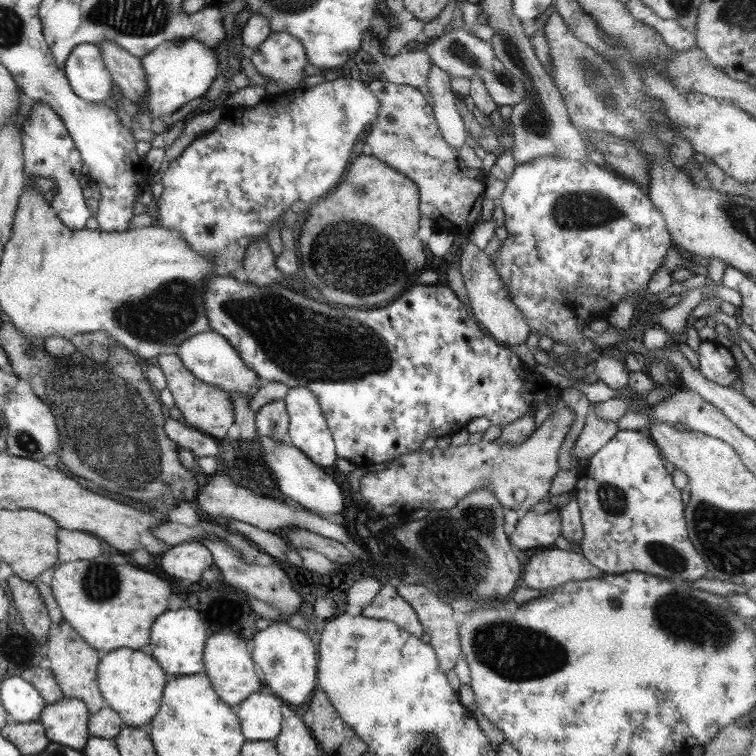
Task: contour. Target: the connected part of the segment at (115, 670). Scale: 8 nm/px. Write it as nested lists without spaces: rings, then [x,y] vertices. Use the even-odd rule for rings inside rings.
[[[113,650],[104,652],[97,669],[97,682],[109,708],[117,711],[127,727],[147,728],[163,701],[163,690],[168,676],[157,661],[142,650]]]

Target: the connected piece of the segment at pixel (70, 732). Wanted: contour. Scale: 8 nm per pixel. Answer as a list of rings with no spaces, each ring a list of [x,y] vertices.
[[[64,697],[59,702],[46,705],[38,721],[41,723],[41,726],[44,726],[47,737],[53,743],[72,747],[72,750],[79,752],[81,752],[88,743],[89,710],[81,699]]]

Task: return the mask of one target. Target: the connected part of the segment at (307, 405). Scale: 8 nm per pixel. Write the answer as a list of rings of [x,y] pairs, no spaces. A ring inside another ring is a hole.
[[[302,386],[288,388],[285,399],[283,399],[284,407],[287,408],[288,417],[290,418],[287,440],[297,447],[303,454],[307,455],[317,466],[331,466],[335,462],[333,454],[332,433],[328,429],[327,419],[320,410],[319,400],[316,395],[309,389]]]

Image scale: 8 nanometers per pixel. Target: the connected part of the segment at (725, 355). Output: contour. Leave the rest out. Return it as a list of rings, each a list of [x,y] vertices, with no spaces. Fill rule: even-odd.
[[[703,340],[697,348],[698,370],[711,382],[722,387],[739,378],[738,366],[733,354],[718,344],[715,340]]]

